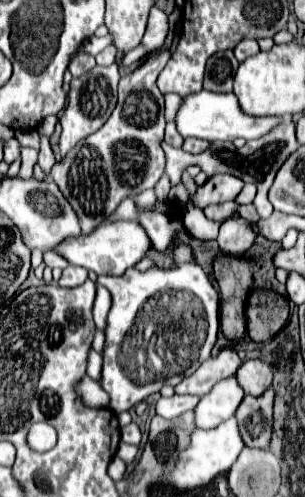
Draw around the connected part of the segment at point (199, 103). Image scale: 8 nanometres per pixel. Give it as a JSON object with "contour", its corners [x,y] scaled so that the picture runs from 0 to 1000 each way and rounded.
{"contour":[[[659,181],[646,189],[626,189],[613,197],[600,197],[600,213],[593,221],[580,225],[580,262],[600,278],[659,278],[659,282],[685,282],[685,286],[705,286],[705,282],[751,282],[764,286],[770,278],[803,278],[803,282],[830,282],[830,278],[849,278],[862,270],[875,270],[895,254],[908,254],[921,245],[921,237],[836,237],[836,233],[816,233],[790,221],[784,205],[777,205],[777,193],[770,189],[698,189],[685,181]]]}

